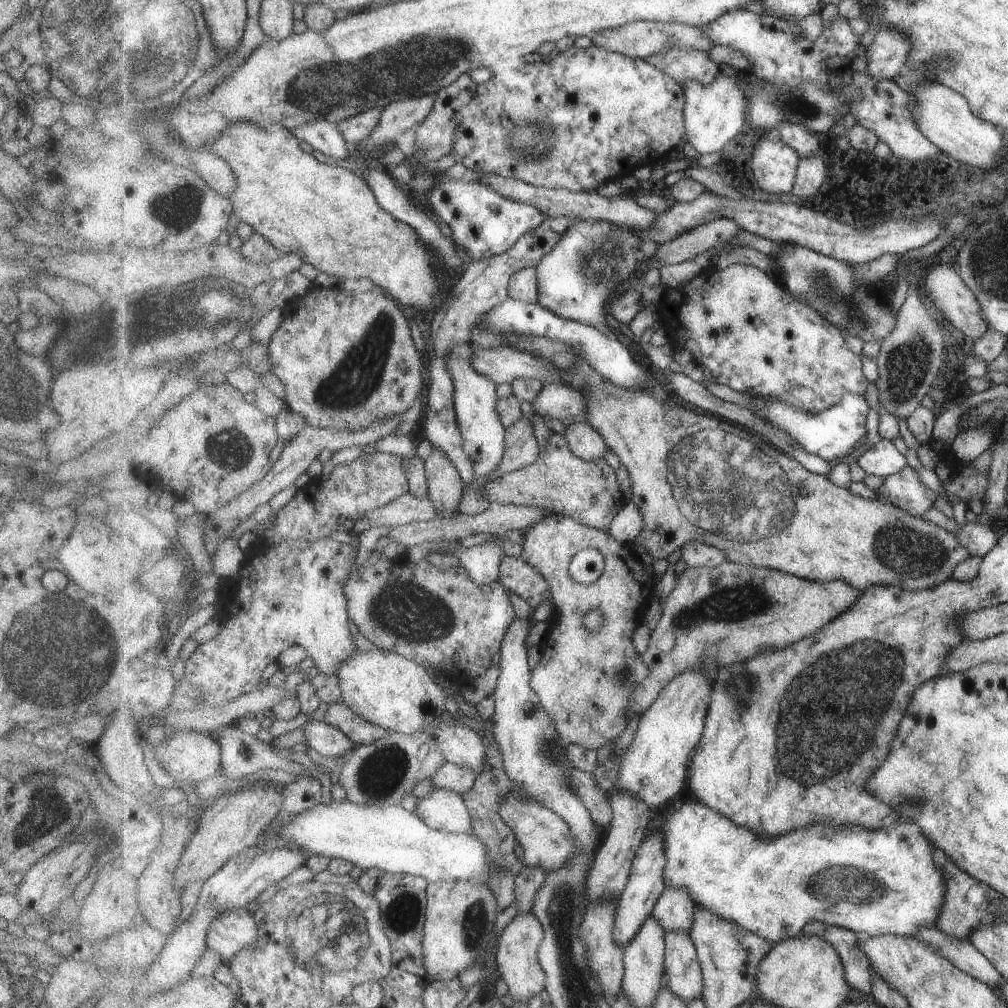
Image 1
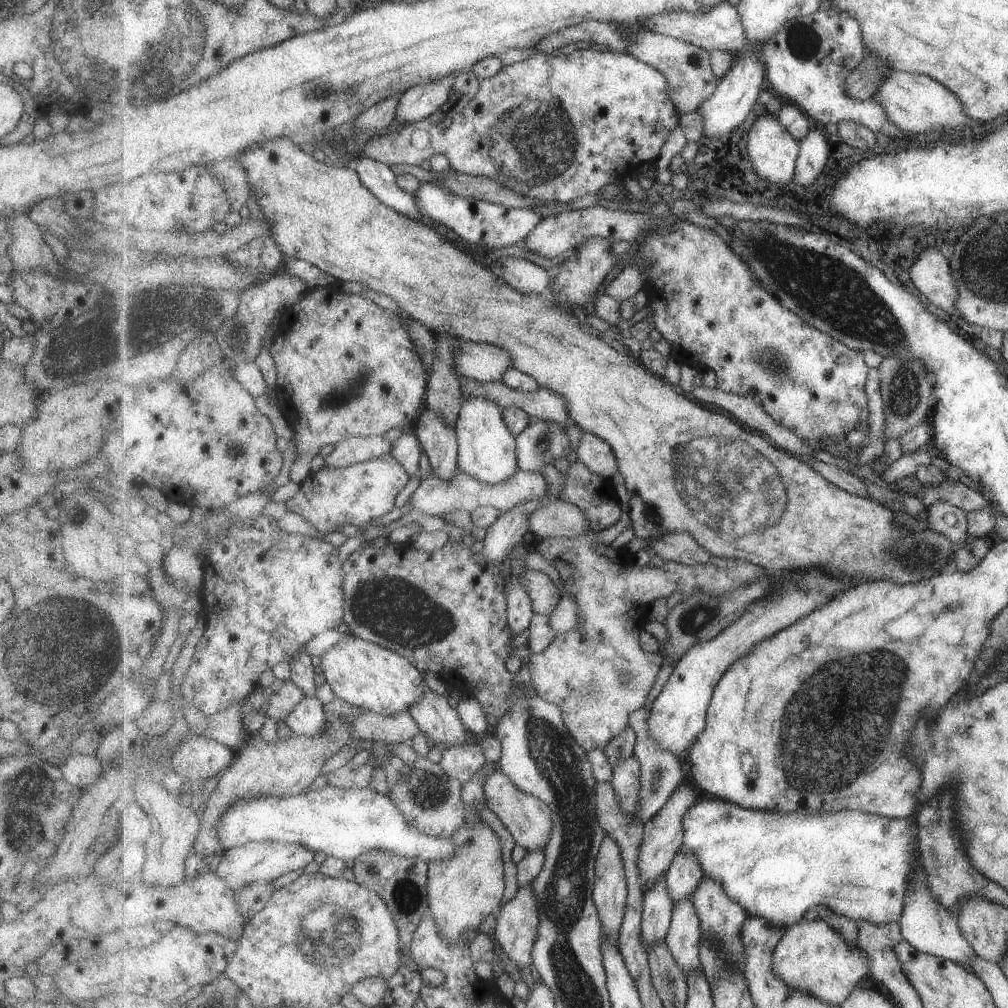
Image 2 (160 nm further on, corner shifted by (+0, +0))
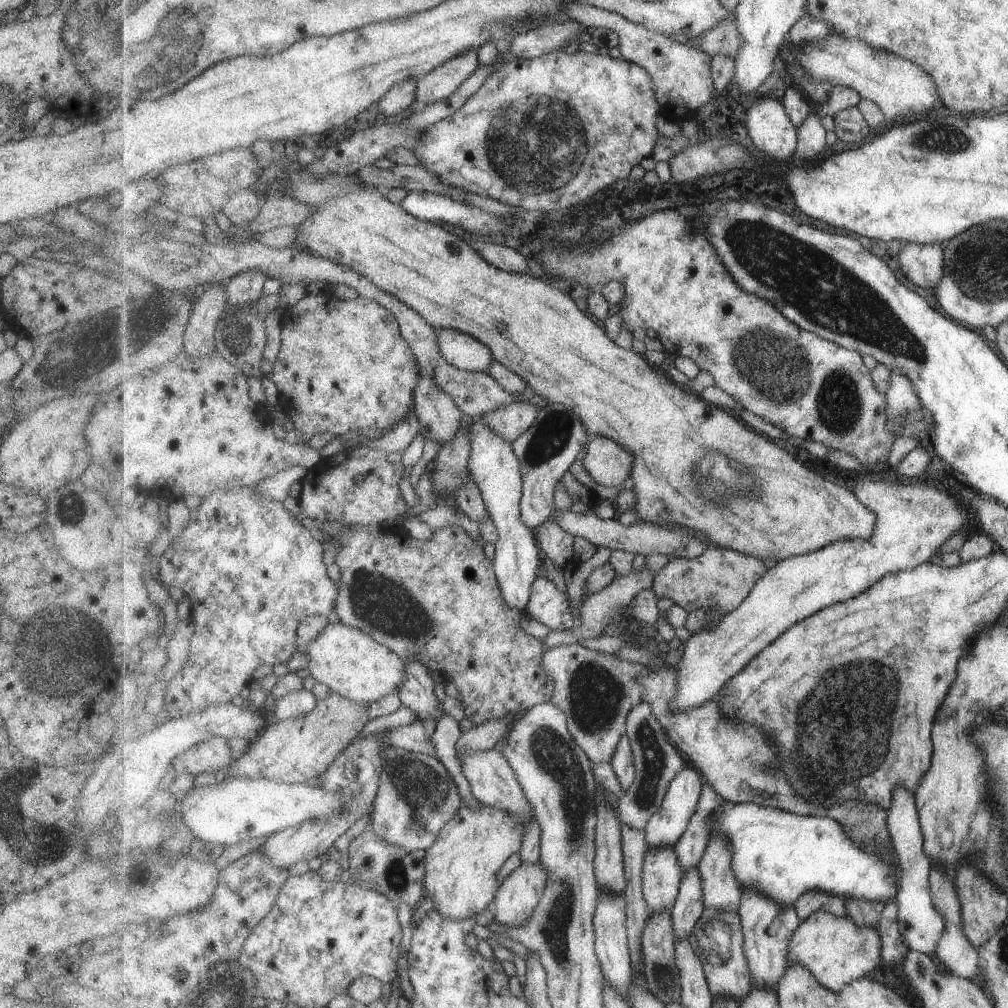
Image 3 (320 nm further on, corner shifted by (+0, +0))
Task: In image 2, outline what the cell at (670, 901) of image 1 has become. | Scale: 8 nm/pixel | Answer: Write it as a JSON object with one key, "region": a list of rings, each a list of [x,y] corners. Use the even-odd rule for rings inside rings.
{"region":[[[679,852],[666,874],[668,891],[674,904],[691,898],[703,878],[704,870],[699,859],[694,854]]]}

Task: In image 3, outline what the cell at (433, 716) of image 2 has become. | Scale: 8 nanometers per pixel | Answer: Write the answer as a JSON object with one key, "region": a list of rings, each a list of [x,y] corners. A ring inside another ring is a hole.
{"region":[[[413,657],[406,663],[406,681],[398,688],[401,704],[417,712],[421,720],[433,716],[436,720],[444,714],[435,696],[436,682],[419,659]]]}

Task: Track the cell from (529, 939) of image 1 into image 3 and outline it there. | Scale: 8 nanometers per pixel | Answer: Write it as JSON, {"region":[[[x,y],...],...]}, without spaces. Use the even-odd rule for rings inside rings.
{"region":[[[523,863],[514,870],[494,898],[495,918],[504,925],[526,925],[546,893],[548,870],[543,863]]]}

